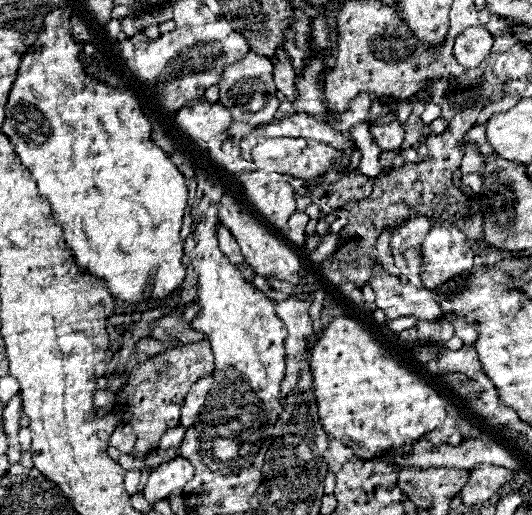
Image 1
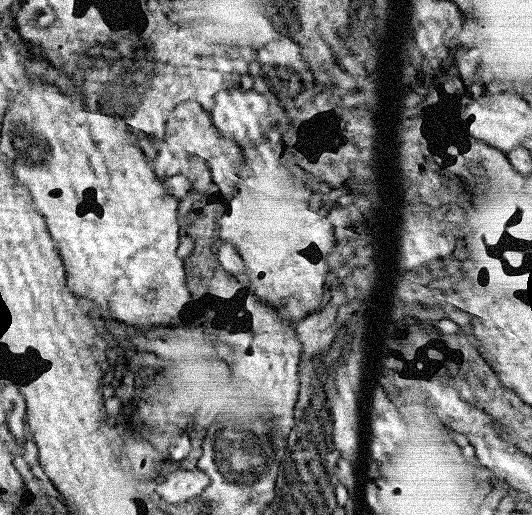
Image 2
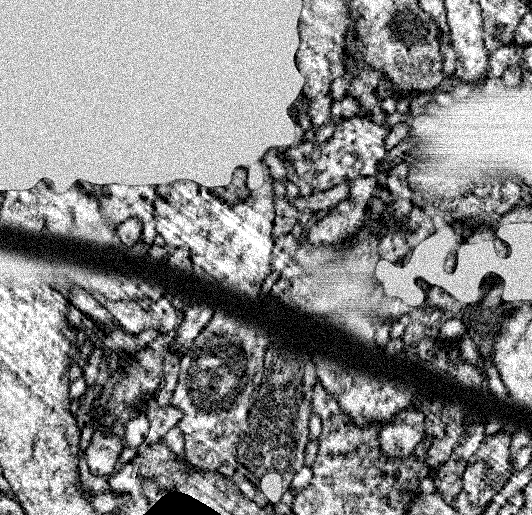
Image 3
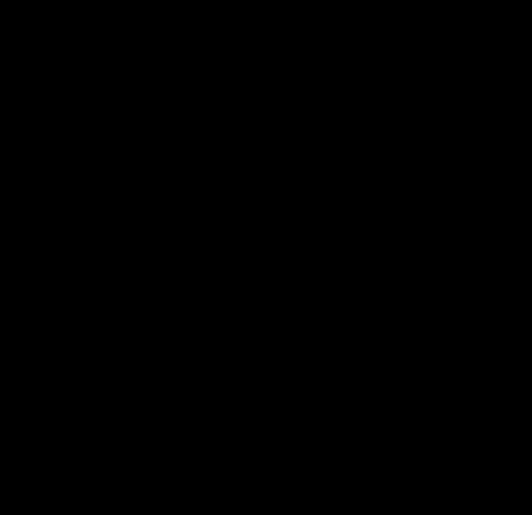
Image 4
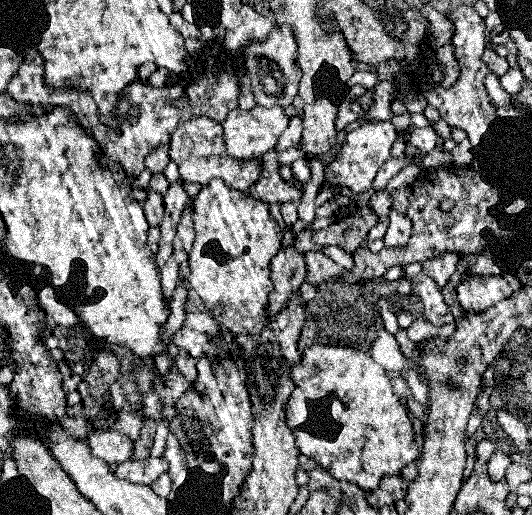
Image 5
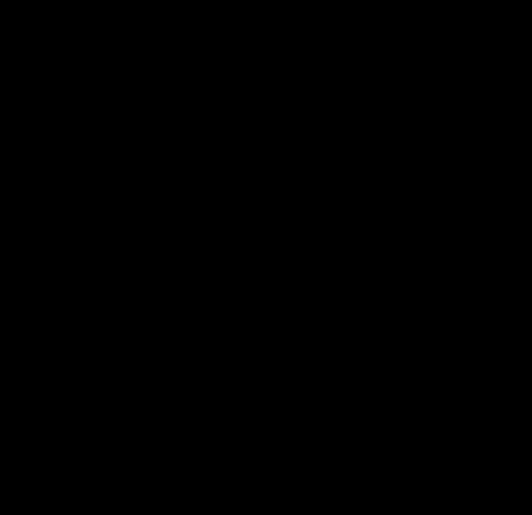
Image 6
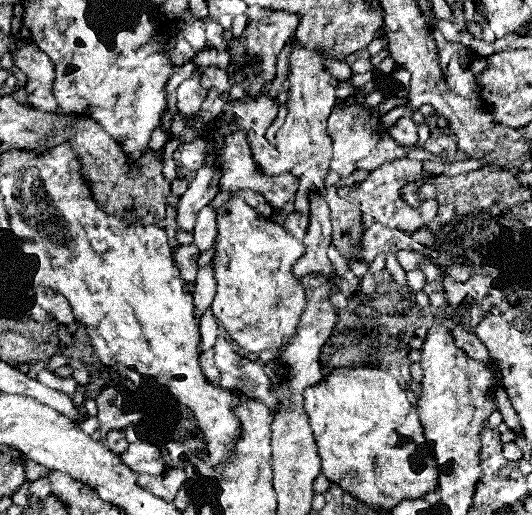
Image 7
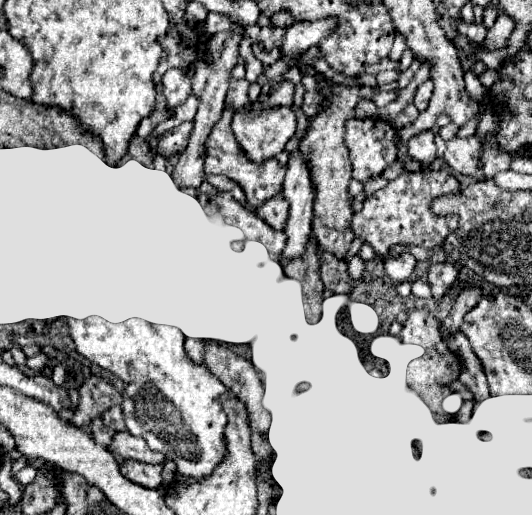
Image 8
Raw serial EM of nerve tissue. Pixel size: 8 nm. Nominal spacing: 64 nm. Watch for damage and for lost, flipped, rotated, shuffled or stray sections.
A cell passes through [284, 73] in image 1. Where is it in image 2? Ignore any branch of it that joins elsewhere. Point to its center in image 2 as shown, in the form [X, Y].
[341, 83]

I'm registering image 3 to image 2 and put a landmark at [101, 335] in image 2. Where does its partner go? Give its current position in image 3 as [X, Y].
[74, 305]

